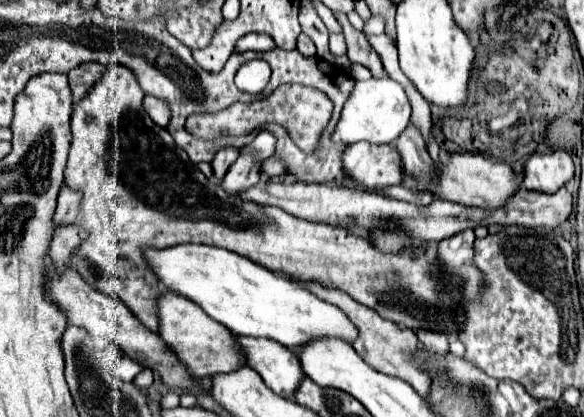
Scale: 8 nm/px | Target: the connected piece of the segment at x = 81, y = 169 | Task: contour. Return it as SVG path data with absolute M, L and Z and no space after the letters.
M108 64L104 68L102 78L72 110L74 140L64 170L64 184L82 194L78 224L88 232L88 238L70 256L72 268L76 268L84 282L88 282L88 286L92 286L94 290L122 300L148 330L154 332L158 328L154 304L156 296L160 296L164 288L158 286L156 276L146 268L144 256L140 254L142 246L152 244L154 248L168 248L184 242L212 244L230 252L244 252L246 258L260 262L270 270L284 272L300 280L314 280L324 286L340 288L364 306L378 310L380 316L410 330L426 328L444 334L450 334L456 328L460 330L462 324L456 320L454 310L438 296L438 268L436 264L426 262L422 248L410 248L400 254L384 254L376 250L366 238L356 236L346 228L300 220L278 208L260 206L226 194L220 186L208 182L208 178L190 162L188 154L184 154L184 150L176 146L166 128L156 126L152 118L144 114L142 100L144 92L126 66Z

